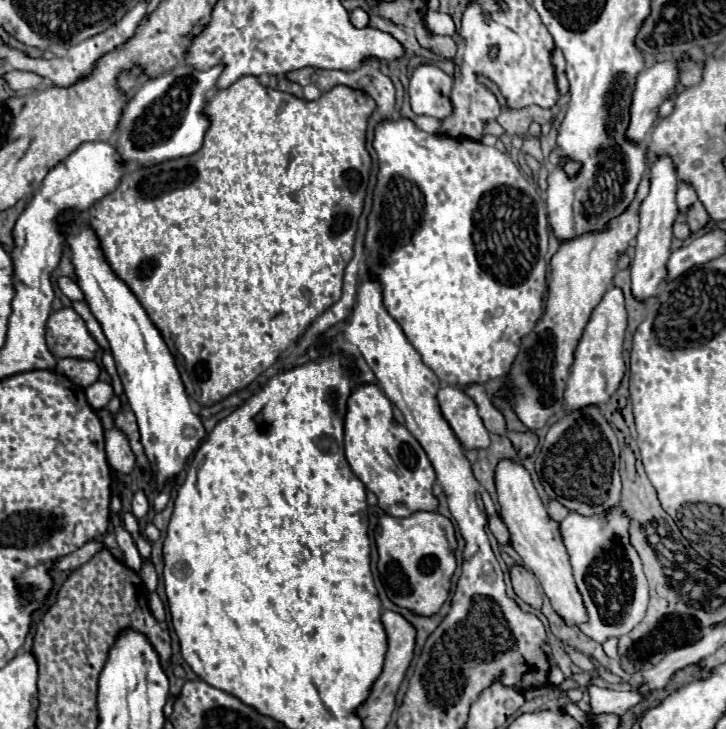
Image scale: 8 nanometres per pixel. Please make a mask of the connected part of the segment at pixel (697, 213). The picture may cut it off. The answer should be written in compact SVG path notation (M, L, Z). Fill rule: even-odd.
M696 202L696 204L688 210L686 222L688 222L688 226L690 226L690 230L692 230L692 232L700 230L708 220L710 220L710 216L708 216L708 212L704 210L704 206L702 206L700 202Z

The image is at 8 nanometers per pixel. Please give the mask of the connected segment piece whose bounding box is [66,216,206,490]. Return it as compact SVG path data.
M78 216L74 226L66 228L66 234L68 234L66 242L74 252L72 262L78 276L78 286L82 288L92 314L100 322L110 342L116 370L124 386L124 394L128 398L132 412L136 414L144 454L152 470L150 486L162 490L166 484L176 484L176 476L186 466L190 454L206 438L206 430L200 418L190 408L190 400L180 380L176 362L168 352L160 332L150 322L148 314L144 312L136 296L130 292L130 288L108 266L96 234Z

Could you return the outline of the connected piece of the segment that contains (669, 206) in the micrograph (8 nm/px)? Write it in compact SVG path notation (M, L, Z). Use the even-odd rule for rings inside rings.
M662 156L654 166L648 170L650 176L650 194L640 204L640 232L636 236L636 256L630 264L632 272L632 296L640 302L650 300L660 292L660 286L666 280L666 262L670 256L670 242L672 242L672 224L678 216L676 208L676 168L668 156Z

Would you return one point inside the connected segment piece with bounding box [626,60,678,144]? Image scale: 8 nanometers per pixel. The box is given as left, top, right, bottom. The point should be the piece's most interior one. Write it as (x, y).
(653, 86)

